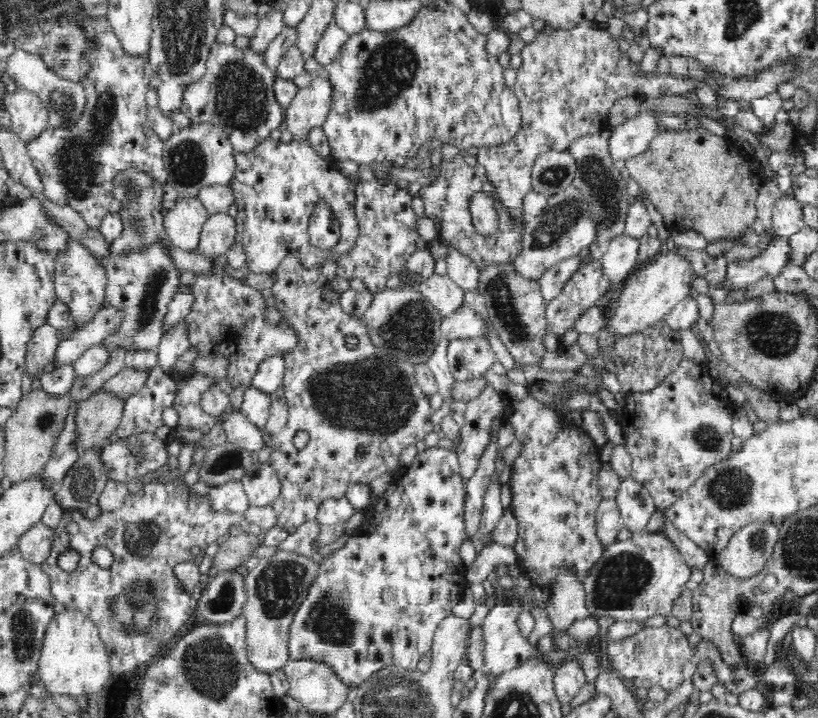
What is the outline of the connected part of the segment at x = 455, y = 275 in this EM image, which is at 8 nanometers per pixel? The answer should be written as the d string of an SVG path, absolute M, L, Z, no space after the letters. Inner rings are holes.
M448 245L445 261L447 262L447 274L460 285L464 292L476 291L479 268L470 255Z

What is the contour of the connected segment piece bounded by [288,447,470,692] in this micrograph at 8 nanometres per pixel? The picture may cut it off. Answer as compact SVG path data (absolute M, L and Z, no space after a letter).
M431 447L419 452L412 463L394 477L388 490L380 498L377 498L378 502L372 503L372 510L368 512L365 524L357 529L354 536L350 536L344 542L342 548L334 550L332 554L328 554L320 562L318 574L308 587L306 598L297 608L291 624L288 646L290 661L311 660L314 663L326 664L334 672L336 678L353 692L386 666L400 666L405 670L416 670L417 662L420 662L420 658L433 646L438 624L451 613L451 608L458 604L464 587L466 568L461 563L459 549L470 537L467 534L464 519L466 488L459 468L459 458L456 451L439 450L438 447Z

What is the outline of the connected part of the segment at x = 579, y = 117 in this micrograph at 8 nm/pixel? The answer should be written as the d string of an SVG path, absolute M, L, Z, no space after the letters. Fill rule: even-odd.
M592 21L582 22L572 28L556 31L546 22L543 32L536 32L536 38L526 44L520 52L522 64L518 68L517 80L513 92L519 100L521 111L521 127L509 143L498 145L495 148L478 148L478 165L485 170L486 180L493 188L493 194L501 204L505 213L513 222L522 220L521 228L526 228L524 221L524 196L531 192L531 168L536 158L544 152L563 152L568 144L575 138L592 134L608 128L608 112L611 105L624 97L638 97L641 99L658 98L665 95L693 96L694 83L686 76L673 76L672 74L656 74L654 72L646 79L638 77L639 68L631 64L628 55L619 50L617 40L608 32L598 32L593 27Z

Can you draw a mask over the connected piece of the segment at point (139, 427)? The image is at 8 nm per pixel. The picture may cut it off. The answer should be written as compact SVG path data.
M162 367L154 368L144 386L125 400L116 434L127 437L140 431L155 432L164 424L162 412L171 406L175 394L174 379Z

